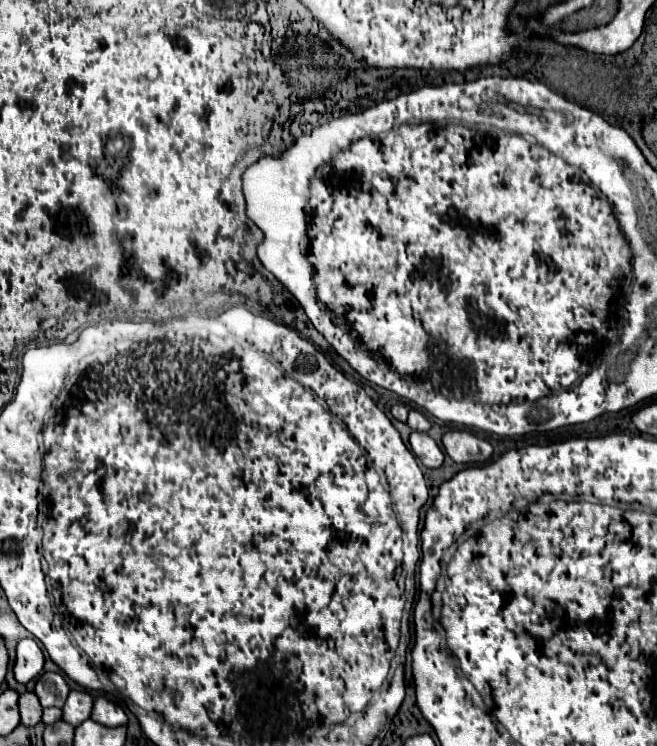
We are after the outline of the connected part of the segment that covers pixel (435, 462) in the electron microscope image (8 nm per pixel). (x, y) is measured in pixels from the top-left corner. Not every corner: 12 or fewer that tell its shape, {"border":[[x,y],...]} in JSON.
{"border":[[420,432],[410,434],[414,456],[426,468],[440,468],[444,454]]}

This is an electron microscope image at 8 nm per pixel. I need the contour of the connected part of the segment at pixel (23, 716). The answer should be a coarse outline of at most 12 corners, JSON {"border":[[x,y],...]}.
{"border":[[34,692],[20,694],[20,724],[36,726],[42,708]]}

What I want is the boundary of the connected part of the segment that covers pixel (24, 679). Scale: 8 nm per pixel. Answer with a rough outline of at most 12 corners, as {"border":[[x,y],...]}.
{"border":[[36,640],[16,646],[14,678],[28,684],[44,668],[44,654]]}

